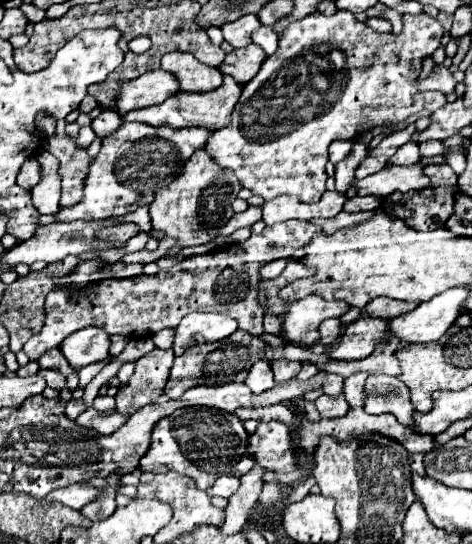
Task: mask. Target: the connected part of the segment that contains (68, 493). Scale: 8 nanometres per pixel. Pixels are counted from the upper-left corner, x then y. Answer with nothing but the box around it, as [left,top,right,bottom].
[42,483,100,511]

